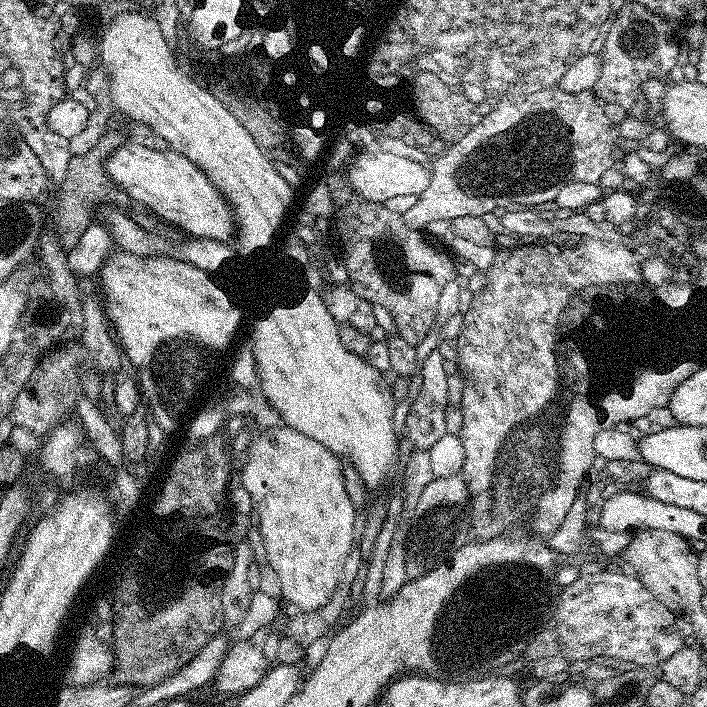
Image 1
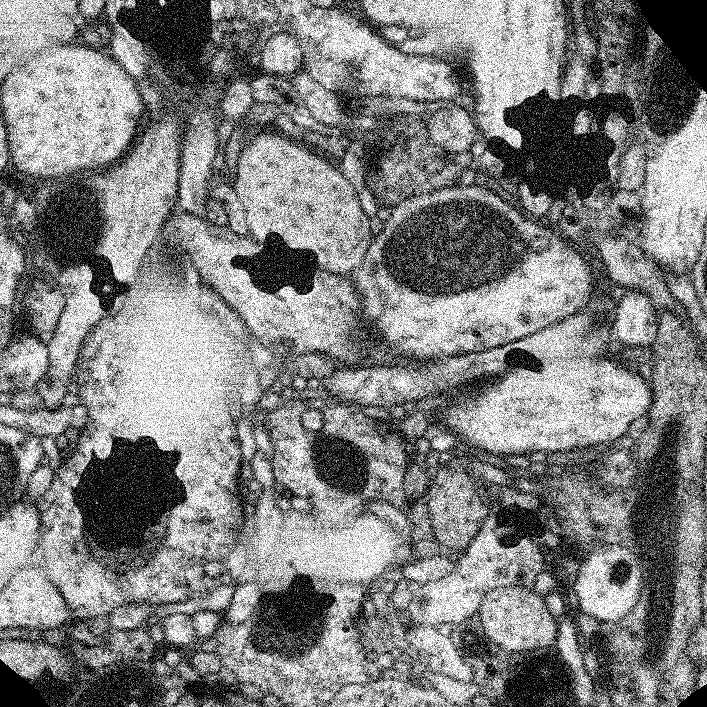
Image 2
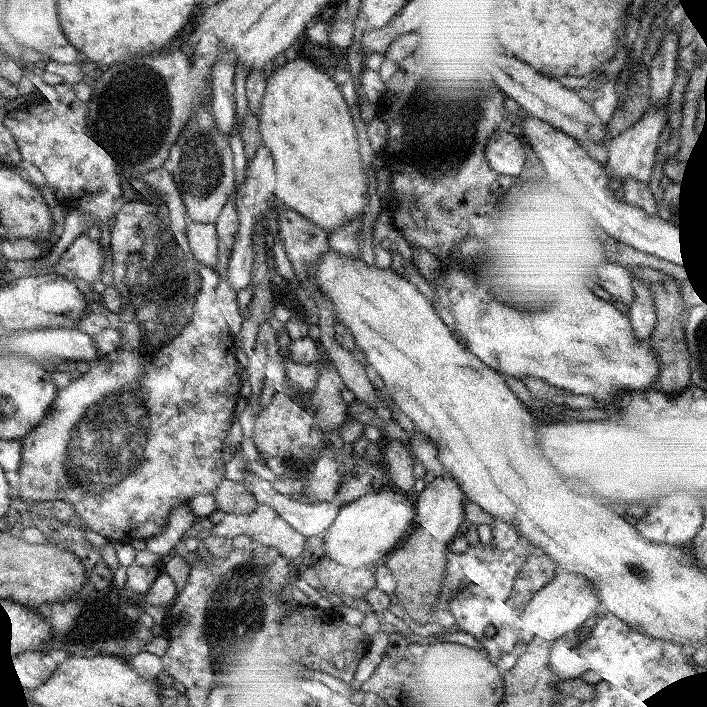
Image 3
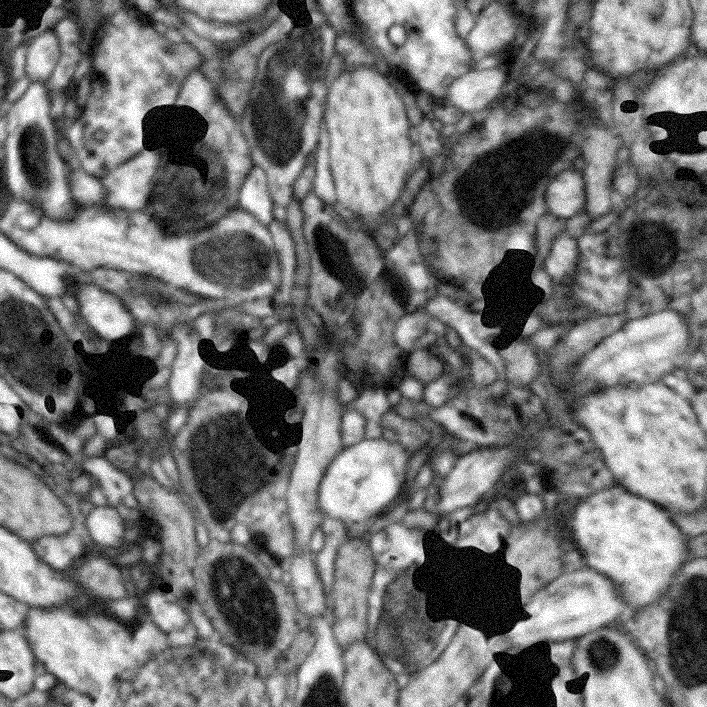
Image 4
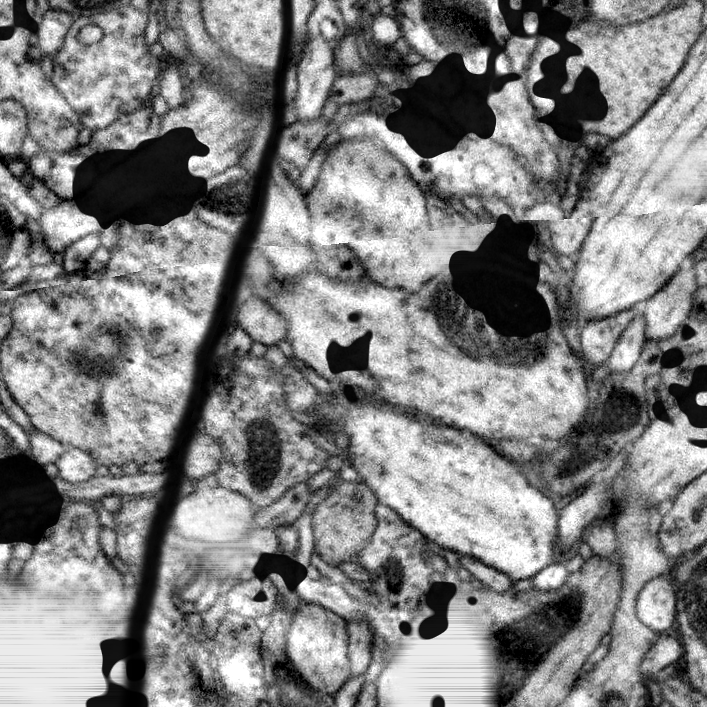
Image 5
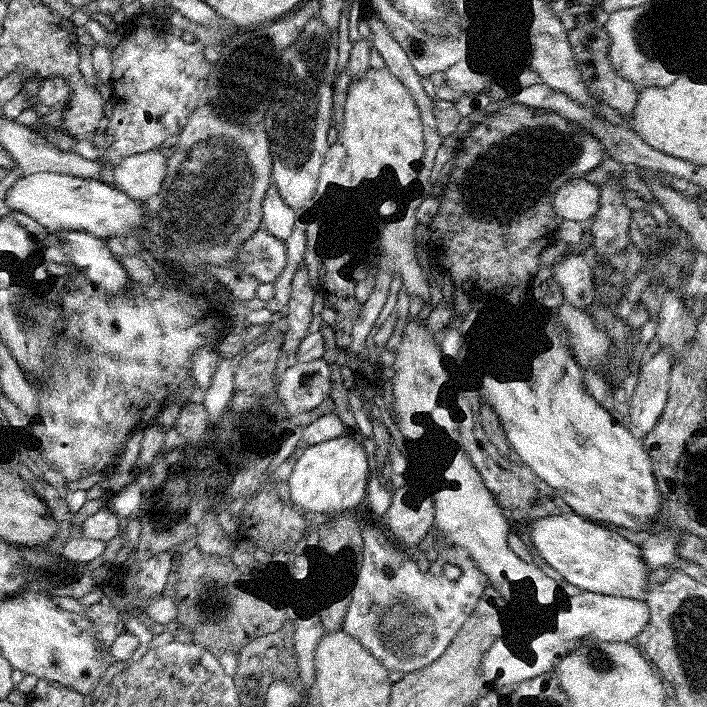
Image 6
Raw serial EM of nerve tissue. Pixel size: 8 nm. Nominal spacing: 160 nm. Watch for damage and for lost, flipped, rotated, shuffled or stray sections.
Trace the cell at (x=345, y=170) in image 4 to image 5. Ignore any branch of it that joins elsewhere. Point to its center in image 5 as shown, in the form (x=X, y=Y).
(x=371, y=221)

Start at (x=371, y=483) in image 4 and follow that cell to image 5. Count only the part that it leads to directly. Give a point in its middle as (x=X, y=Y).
(x=217, y=516)

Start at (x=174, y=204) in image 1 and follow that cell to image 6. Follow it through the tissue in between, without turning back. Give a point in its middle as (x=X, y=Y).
(x=596, y=558)

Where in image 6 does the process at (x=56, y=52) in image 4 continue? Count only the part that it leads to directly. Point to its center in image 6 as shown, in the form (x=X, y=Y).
(x=55, y=92)

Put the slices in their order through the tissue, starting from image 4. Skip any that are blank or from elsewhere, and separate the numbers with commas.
4, 6, 3, 1, 2, 5

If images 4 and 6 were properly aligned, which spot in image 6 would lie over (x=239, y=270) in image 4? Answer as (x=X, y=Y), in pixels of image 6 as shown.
(x=266, y=267)

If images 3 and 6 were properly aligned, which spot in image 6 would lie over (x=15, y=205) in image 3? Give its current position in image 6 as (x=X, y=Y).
(x=79, y=113)

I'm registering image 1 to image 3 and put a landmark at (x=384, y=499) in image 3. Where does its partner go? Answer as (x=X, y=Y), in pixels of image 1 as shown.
(x=341, y=205)

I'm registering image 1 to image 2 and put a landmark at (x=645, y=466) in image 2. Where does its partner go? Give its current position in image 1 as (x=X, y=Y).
(x=165, y=103)

